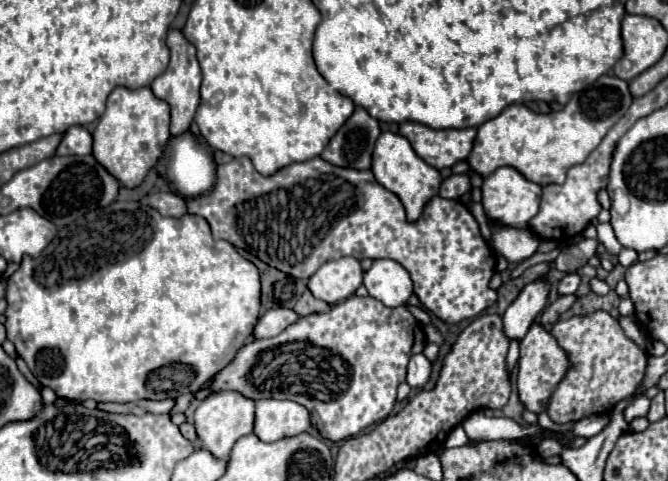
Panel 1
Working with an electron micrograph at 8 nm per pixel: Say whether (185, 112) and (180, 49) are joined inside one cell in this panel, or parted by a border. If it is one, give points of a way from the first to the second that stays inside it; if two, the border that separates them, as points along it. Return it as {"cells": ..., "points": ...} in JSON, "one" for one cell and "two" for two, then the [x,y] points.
{"cells":"one","points":[[176,80]]}

